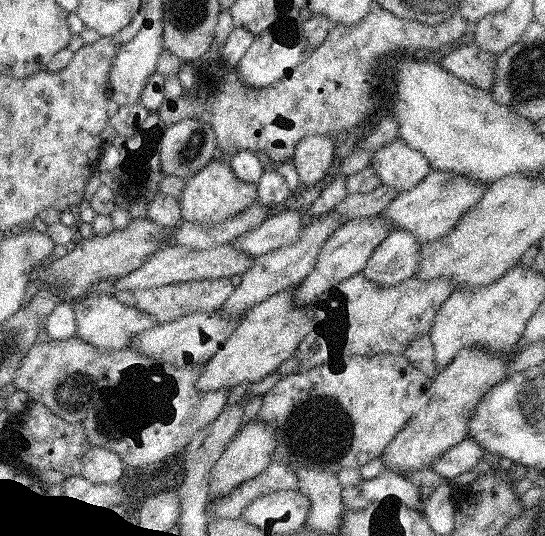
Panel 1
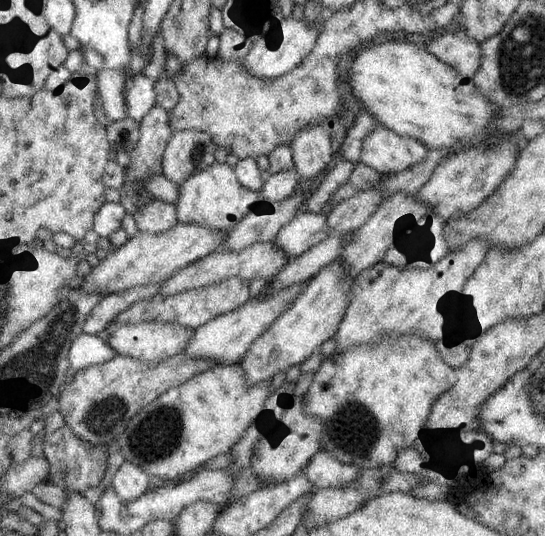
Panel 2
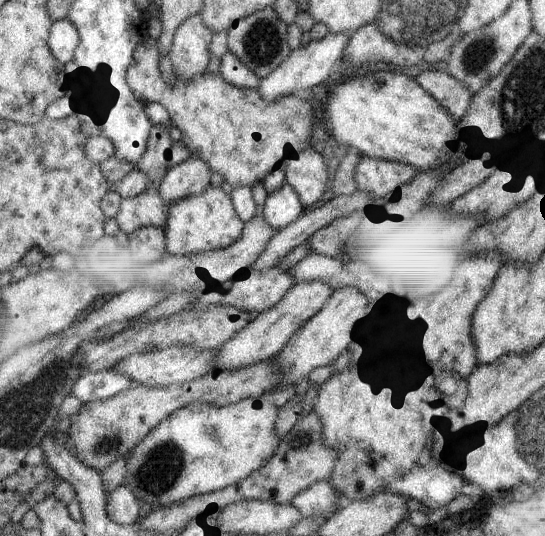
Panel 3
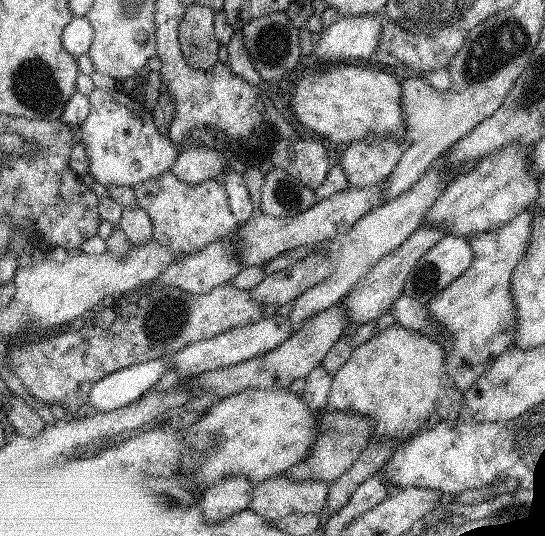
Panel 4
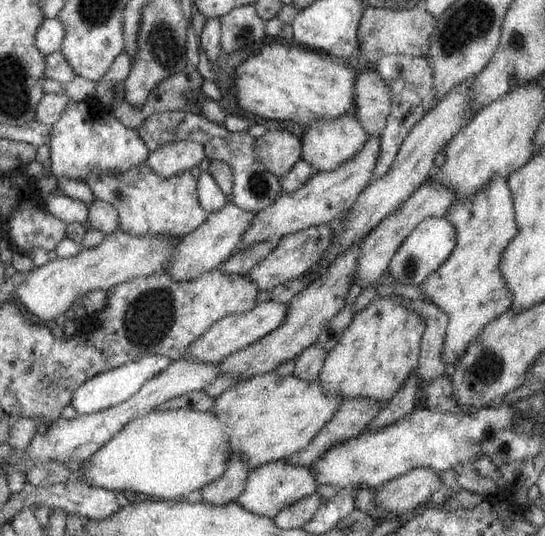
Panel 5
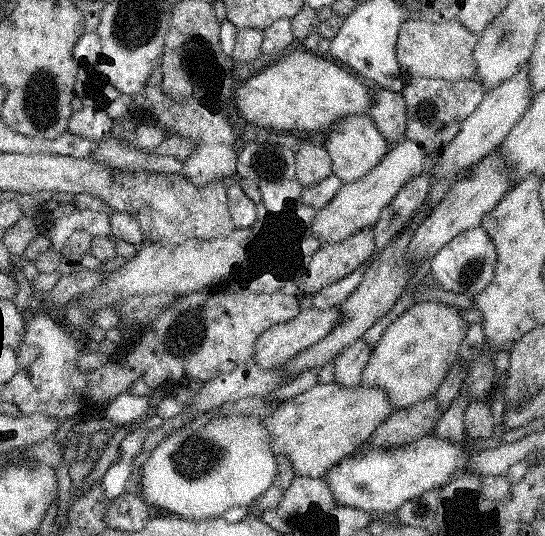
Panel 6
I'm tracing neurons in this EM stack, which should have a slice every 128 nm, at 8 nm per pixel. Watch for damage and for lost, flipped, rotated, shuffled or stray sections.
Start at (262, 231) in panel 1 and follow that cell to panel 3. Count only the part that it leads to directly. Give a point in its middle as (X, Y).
(333, 271)

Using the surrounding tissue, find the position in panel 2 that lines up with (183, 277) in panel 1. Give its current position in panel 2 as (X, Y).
(197, 287)

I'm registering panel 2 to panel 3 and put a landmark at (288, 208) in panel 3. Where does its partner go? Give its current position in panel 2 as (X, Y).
(291, 175)

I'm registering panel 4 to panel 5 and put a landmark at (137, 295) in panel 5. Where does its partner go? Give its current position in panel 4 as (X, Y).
(158, 296)

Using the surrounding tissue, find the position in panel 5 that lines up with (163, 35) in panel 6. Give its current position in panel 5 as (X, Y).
(134, 19)

